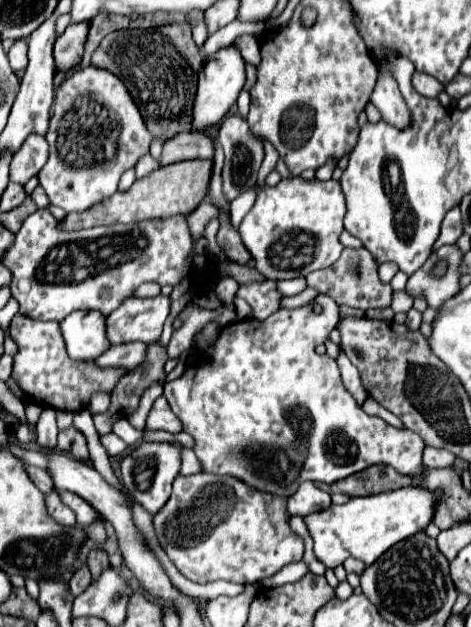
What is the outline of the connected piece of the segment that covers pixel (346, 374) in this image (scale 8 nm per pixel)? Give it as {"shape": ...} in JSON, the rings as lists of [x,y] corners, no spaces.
{"shape":[[[339,351],[337,365],[339,365],[339,369],[341,369],[341,379],[343,379],[345,389],[347,389],[347,391],[349,391],[349,393],[359,401],[357,405],[363,405],[363,403],[365,403],[365,397],[369,397],[369,393],[363,389],[357,369],[351,365],[351,361],[345,357],[343,351]]]}

